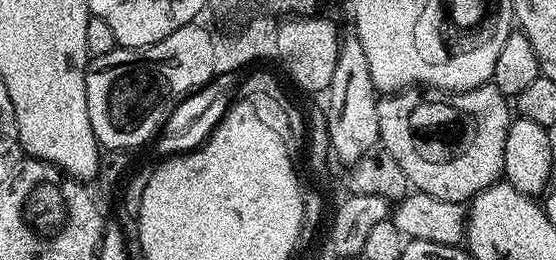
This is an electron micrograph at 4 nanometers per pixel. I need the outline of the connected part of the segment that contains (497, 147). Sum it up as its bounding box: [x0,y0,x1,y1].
[378,85,514,204]

